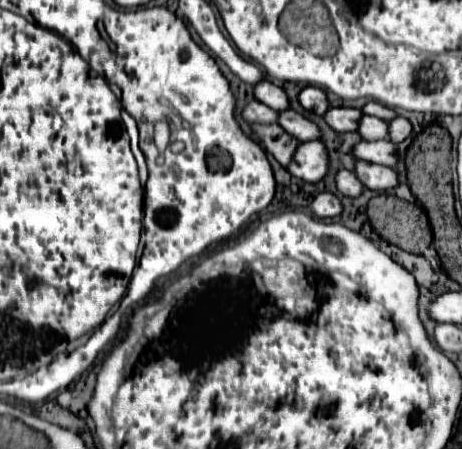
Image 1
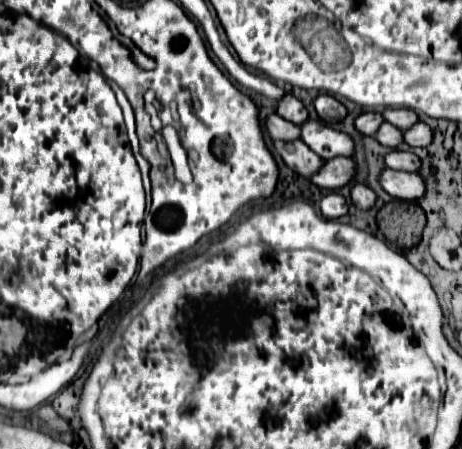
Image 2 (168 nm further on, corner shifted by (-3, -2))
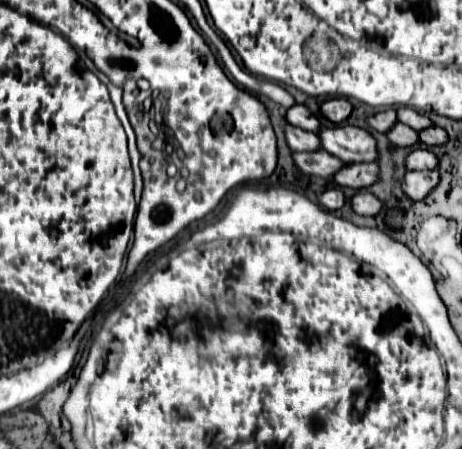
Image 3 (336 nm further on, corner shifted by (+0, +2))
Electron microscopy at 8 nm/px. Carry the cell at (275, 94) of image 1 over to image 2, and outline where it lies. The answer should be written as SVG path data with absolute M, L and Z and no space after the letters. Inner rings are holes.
M286 94L284 100L280 100L280 106L278 106L276 112L282 118L290 120L292 124L296 124L296 126L300 126L300 124L304 124L308 120L308 112L306 112L304 104L300 100L296 100L294 96L290 96L290 94Z

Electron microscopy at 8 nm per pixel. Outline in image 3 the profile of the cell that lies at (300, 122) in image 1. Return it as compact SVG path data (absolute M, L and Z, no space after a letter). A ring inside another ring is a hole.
M321 126L317 134L321 148L345 164L377 160L375 138L357 126Z

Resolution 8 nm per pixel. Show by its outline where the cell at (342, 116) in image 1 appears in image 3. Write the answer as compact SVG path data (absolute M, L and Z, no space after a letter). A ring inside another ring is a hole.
M393 108L387 110L387 112L379 112L379 114L371 116L371 118L367 118L369 126L375 128L377 132L387 132L395 124L395 120L397 120L397 114L395 114Z

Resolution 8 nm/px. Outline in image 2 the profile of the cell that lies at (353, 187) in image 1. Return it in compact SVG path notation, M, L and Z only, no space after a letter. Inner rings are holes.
M356 184L352 188L352 202L356 208L360 210L370 210L374 204L376 204L376 194L374 190L370 190L368 186L364 184Z

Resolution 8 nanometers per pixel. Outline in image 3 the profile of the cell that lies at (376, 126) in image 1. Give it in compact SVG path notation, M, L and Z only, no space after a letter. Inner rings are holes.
M395 122L395 126L387 132L387 138L393 146L411 146L415 144L419 138L417 138L417 132L401 122Z

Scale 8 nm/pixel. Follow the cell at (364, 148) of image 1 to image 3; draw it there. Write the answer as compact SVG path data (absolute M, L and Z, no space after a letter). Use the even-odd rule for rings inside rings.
M413 150L405 158L405 168L407 170L435 170L437 168L437 158L429 150Z

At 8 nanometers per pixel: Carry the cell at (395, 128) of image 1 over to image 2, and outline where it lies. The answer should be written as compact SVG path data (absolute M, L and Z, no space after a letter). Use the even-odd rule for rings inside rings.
M424 122L414 124L410 130L404 132L404 142L408 146L412 146L412 148L416 148L416 146L428 146L432 142L432 130L430 130L430 126L424 124Z

